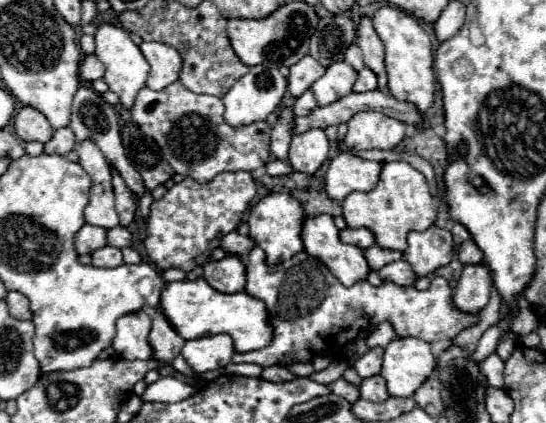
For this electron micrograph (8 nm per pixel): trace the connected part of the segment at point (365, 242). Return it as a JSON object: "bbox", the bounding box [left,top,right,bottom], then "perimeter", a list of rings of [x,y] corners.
{"bbox":[339,227,375,249],"perimeter":[[[361,227],[361,229],[343,229],[339,233],[339,237],[341,237],[343,243],[355,245],[359,249],[367,249],[367,247],[371,247],[375,243],[373,233],[369,229],[365,229],[365,227]]]}

